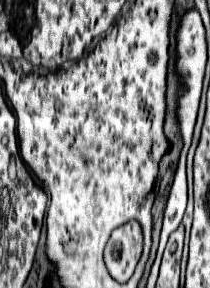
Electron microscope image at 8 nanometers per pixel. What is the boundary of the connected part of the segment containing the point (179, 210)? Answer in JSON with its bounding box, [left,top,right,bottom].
[160,163,186,245]

